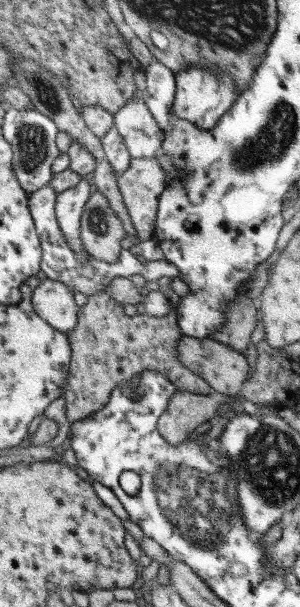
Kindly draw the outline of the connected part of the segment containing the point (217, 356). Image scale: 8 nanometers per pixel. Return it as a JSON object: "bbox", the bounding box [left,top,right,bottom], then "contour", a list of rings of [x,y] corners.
{"bbox":[178,336,248,396],"contour":[[[184,336],[178,344],[178,359],[194,373],[203,377],[218,393],[236,396],[240,394],[244,384],[248,381],[248,359],[244,353],[236,351],[234,347],[220,343],[213,338],[198,339],[196,337]]]}

